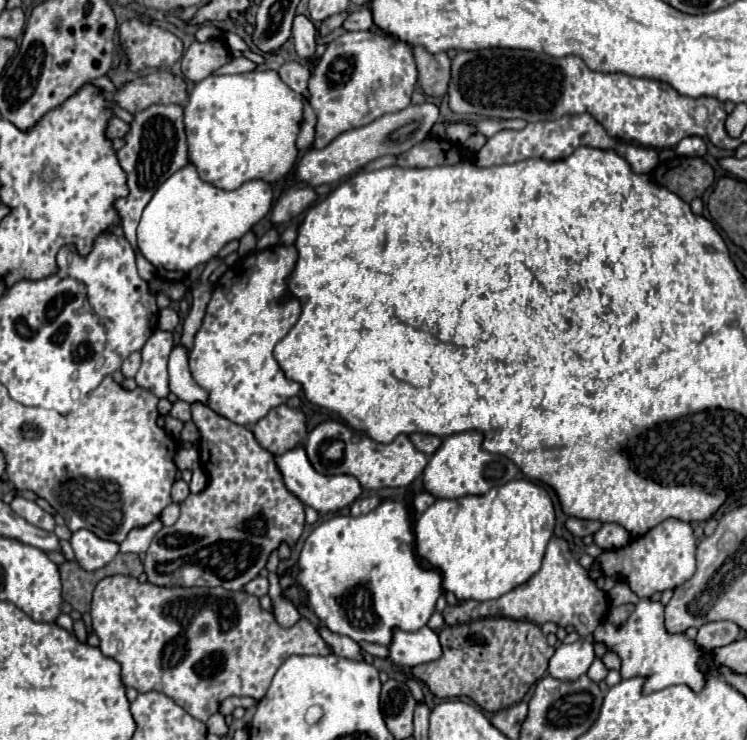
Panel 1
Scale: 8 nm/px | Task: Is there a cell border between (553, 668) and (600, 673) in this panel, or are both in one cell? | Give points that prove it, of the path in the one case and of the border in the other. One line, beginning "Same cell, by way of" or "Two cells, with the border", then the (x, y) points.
Two cells, with the border (586, 675), (586, 672), (588, 672), (588, 668), (590, 668), (592, 662), (597, 657)

